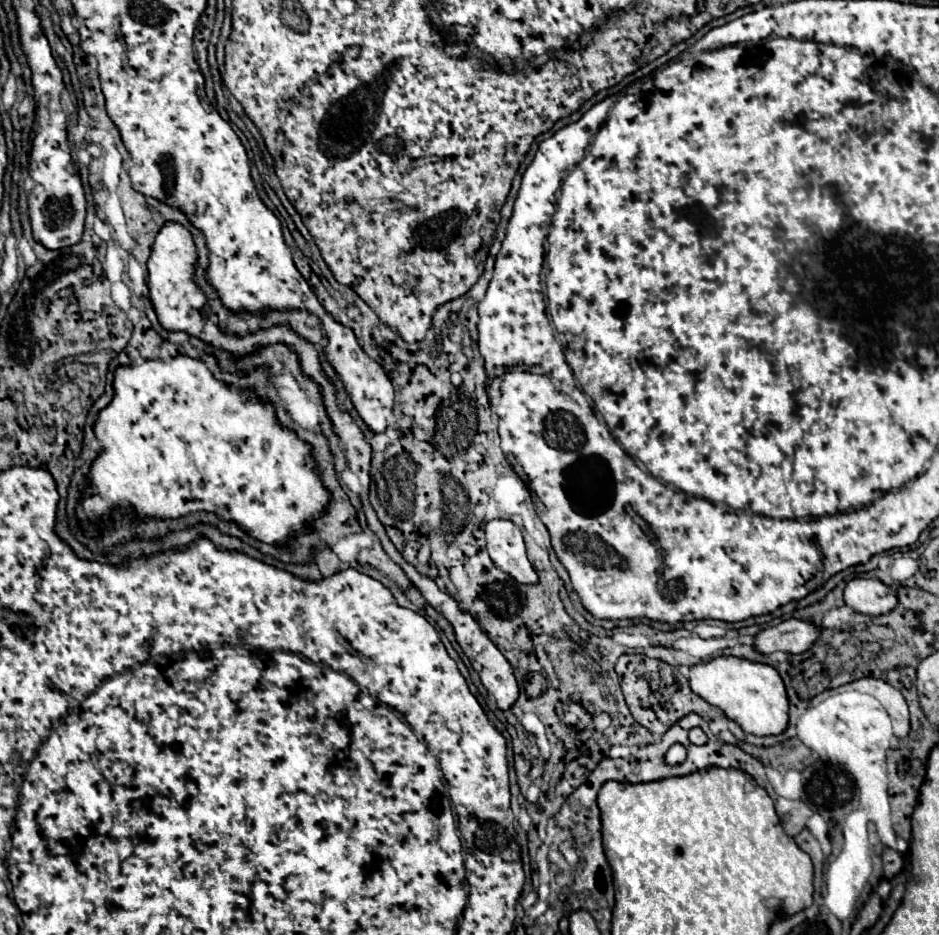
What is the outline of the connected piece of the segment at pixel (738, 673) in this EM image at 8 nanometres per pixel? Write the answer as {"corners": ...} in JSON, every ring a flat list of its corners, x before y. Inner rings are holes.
{"corners":[[720,656,690,668,690,688,708,704,718,706,744,732,754,736,782,734,788,724,788,696,776,668,734,656]]}

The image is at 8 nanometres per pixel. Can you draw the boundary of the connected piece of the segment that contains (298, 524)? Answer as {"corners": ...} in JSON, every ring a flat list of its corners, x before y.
{"corners":[[176,356,172,360,146,360,142,364,120,366,116,370,116,378,114,378,114,400,108,408,104,408,98,414,94,432,100,442,100,456,92,464,90,488,84,492,80,506,78,506,80,522,94,522,96,518,104,518,106,514,110,514,110,510,114,506,128,506,128,504,138,510,138,516,158,516,158,518,178,518,178,516,184,516,190,512,210,510,210,512,216,512,224,520,238,522,246,532,250,532,252,536,256,536,262,542,284,546,292,534,308,532,310,530,308,522,320,518,330,500,330,492,322,486,322,480,316,470,316,462,312,460,310,444,306,444,294,432,284,430,278,424,272,404,264,404,262,400,254,398,252,394,244,394,232,386,218,382,212,376,212,372,206,368,204,362,188,358,188,356]]}

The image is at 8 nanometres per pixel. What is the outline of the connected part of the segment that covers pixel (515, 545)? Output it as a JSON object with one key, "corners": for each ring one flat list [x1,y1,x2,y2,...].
{"corners":[[492,520,486,524,486,546,492,562,516,582,538,582,538,574,526,558,522,530,512,520]]}

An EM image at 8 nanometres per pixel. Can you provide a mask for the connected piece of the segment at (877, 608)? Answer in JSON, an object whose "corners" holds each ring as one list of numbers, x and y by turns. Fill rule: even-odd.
{"corners":[[854,578,844,588,844,602,854,612,868,614,868,616,880,616,880,614,890,612,898,604,898,598,890,590,890,586,882,584,880,580]]}

